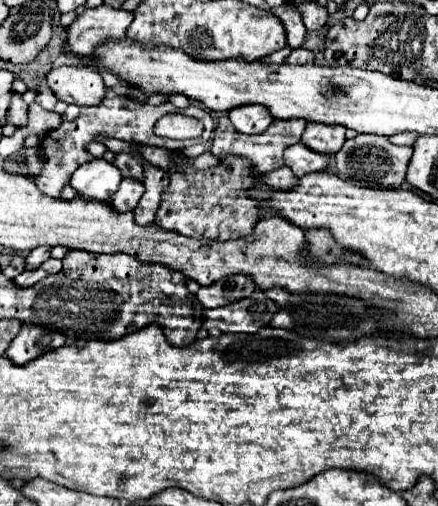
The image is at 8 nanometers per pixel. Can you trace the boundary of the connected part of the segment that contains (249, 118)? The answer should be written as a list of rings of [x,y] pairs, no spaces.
[[[243,105],[229,111],[229,119],[233,127],[239,133],[263,133],[271,125],[271,113],[267,113],[267,107],[259,105]]]

